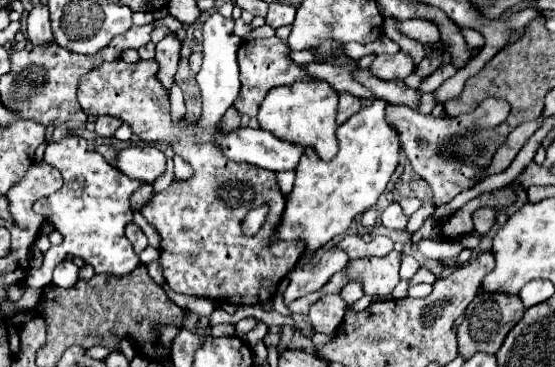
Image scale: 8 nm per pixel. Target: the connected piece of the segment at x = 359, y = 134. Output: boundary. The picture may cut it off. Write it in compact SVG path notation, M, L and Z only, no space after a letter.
M375 98L371 106L363 108L355 116L351 116L345 124L337 128L337 140L339 140L339 152L333 160L323 162L317 158L313 148L305 148L297 168L295 168L295 184L293 190L285 196L285 212L281 216L281 224L277 226L277 232L273 234L271 242L305 242L305 252L301 258L309 258L319 248L323 248L327 242L331 242L335 236L343 234L353 218L357 214L363 214L367 208L371 208L377 198L383 194L391 174L395 172L399 164L399 136L395 128L391 128L385 120L385 100Z

